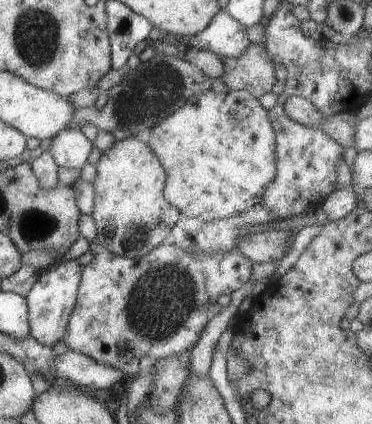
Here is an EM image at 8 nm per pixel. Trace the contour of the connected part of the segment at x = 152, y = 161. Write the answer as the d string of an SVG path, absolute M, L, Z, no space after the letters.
M142 135L114 141L101 152L95 163L91 216L96 230L95 242L112 254L136 258L164 242L179 219L179 211L163 197L165 170Z

